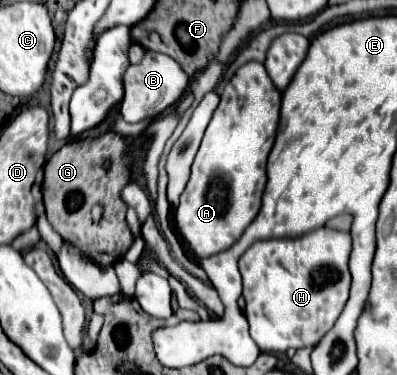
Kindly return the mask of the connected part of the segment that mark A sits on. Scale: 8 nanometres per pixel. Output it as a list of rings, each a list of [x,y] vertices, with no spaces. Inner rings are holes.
[[[247,62],[243,64],[229,84],[221,92],[219,106],[215,108],[197,156],[191,166],[191,178],[187,182],[185,192],[181,194],[181,202],[175,210],[177,230],[189,248],[195,252],[197,258],[207,258],[219,254],[221,250],[231,248],[243,230],[253,222],[261,208],[261,194],[267,182],[267,156],[275,142],[275,130],[279,122],[279,106],[281,106],[281,92],[271,82],[265,66],[261,62]]]

